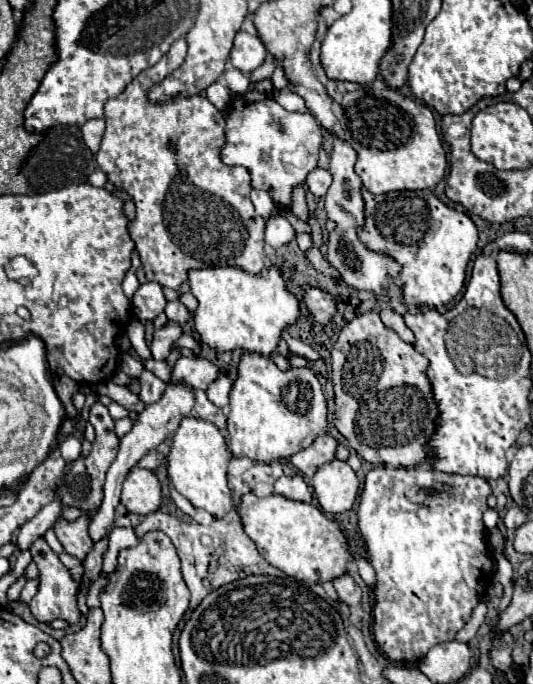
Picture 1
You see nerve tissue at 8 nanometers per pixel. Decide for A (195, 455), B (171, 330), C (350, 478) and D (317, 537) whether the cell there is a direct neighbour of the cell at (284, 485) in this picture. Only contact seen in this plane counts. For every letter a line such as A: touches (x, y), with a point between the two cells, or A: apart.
A: apart
B: apart
C: touches (311, 491)
D: touches (291, 498)

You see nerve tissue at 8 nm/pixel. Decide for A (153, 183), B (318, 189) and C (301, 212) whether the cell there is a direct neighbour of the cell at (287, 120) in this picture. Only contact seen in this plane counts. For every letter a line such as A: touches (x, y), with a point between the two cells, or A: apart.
A: touches (226, 164)
B: touches (308, 174)
C: touches (291, 195)

